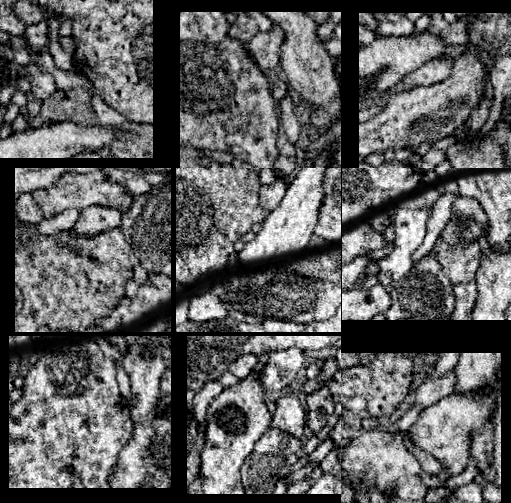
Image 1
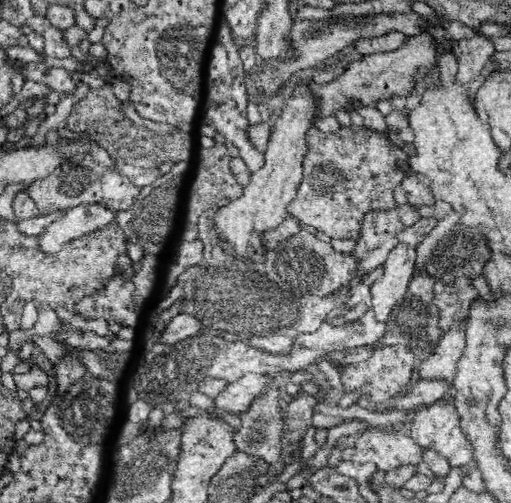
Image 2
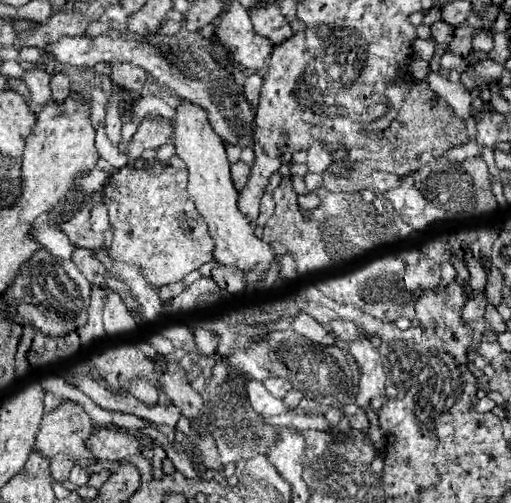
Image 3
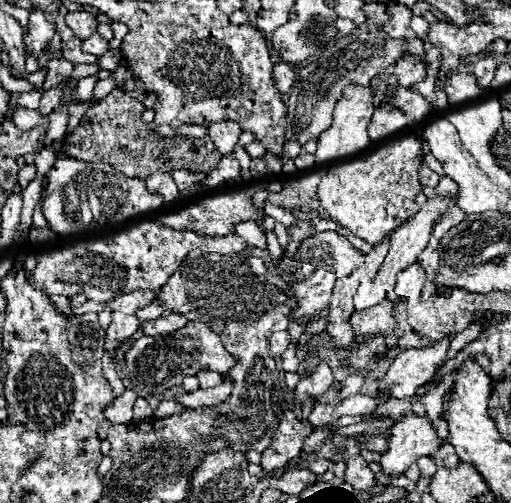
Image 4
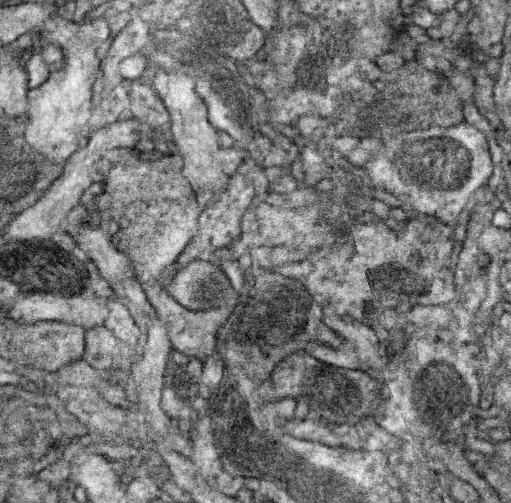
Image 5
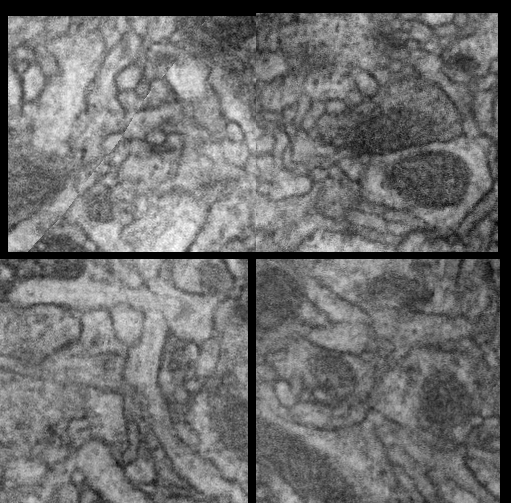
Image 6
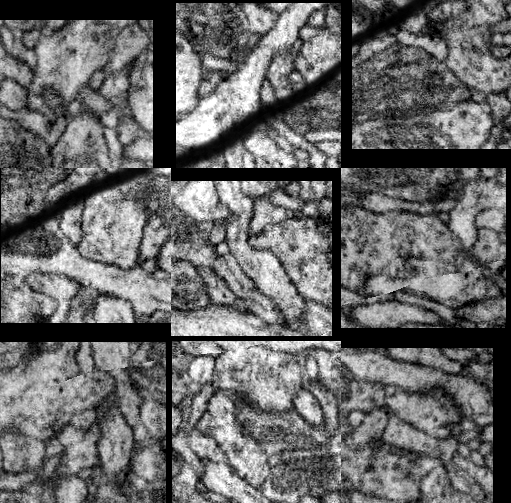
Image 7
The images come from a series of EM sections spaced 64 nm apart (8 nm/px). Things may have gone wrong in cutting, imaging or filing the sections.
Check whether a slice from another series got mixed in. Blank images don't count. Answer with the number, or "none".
none

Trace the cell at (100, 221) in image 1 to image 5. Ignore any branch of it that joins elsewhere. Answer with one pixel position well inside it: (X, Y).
(496, 240)

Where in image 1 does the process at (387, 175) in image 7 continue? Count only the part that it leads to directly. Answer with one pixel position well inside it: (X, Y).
(93, 189)

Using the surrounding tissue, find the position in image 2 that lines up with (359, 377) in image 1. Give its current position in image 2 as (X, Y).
(363, 371)

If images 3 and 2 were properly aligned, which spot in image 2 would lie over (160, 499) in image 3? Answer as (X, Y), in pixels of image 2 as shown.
(338, 500)

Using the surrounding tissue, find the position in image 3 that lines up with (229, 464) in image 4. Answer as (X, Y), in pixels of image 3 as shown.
(259, 476)

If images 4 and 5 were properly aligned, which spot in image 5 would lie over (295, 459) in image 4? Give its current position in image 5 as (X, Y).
(199, 483)

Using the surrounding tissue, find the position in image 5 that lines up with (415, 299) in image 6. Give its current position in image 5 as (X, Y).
(414, 290)

